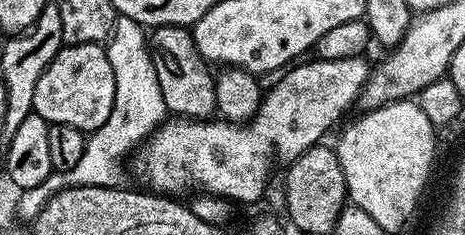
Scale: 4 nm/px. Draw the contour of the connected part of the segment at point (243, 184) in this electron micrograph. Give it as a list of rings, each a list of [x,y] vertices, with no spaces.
[[[363,56],[329,61],[311,60],[293,64],[283,74],[285,77],[272,90],[263,94],[260,109],[247,123],[236,124],[223,119],[189,119],[177,116],[165,120],[152,132],[152,136],[135,150],[137,171],[153,185],[149,185],[153,190],[164,195],[180,195],[183,189],[194,189],[192,191],[199,191],[201,194],[228,198],[233,203],[256,201],[259,197],[261,200],[270,184],[268,176],[272,173],[272,164],[275,163],[276,157],[284,161],[283,163],[291,163],[310,147],[321,144],[327,138],[324,136],[332,128],[337,128],[336,120],[351,105],[355,106],[359,102],[360,92],[368,81],[370,65],[364,62]]]

